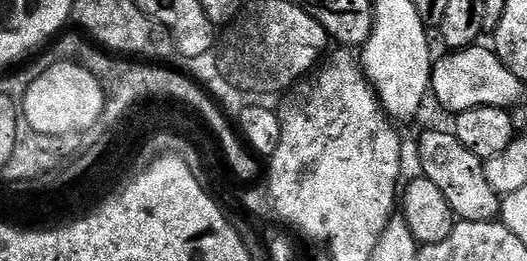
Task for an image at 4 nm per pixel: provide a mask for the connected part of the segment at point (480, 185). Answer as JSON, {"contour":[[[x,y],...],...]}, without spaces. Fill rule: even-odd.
{"contour":[[[453,131],[424,133],[422,141],[418,144],[418,156],[422,159],[421,175],[425,179],[431,180],[444,194],[444,198],[448,198],[450,208],[459,221],[484,222],[485,220],[493,220],[499,215],[500,196],[488,182],[483,157],[477,156],[472,150],[468,150],[468,146],[464,146]]]}

